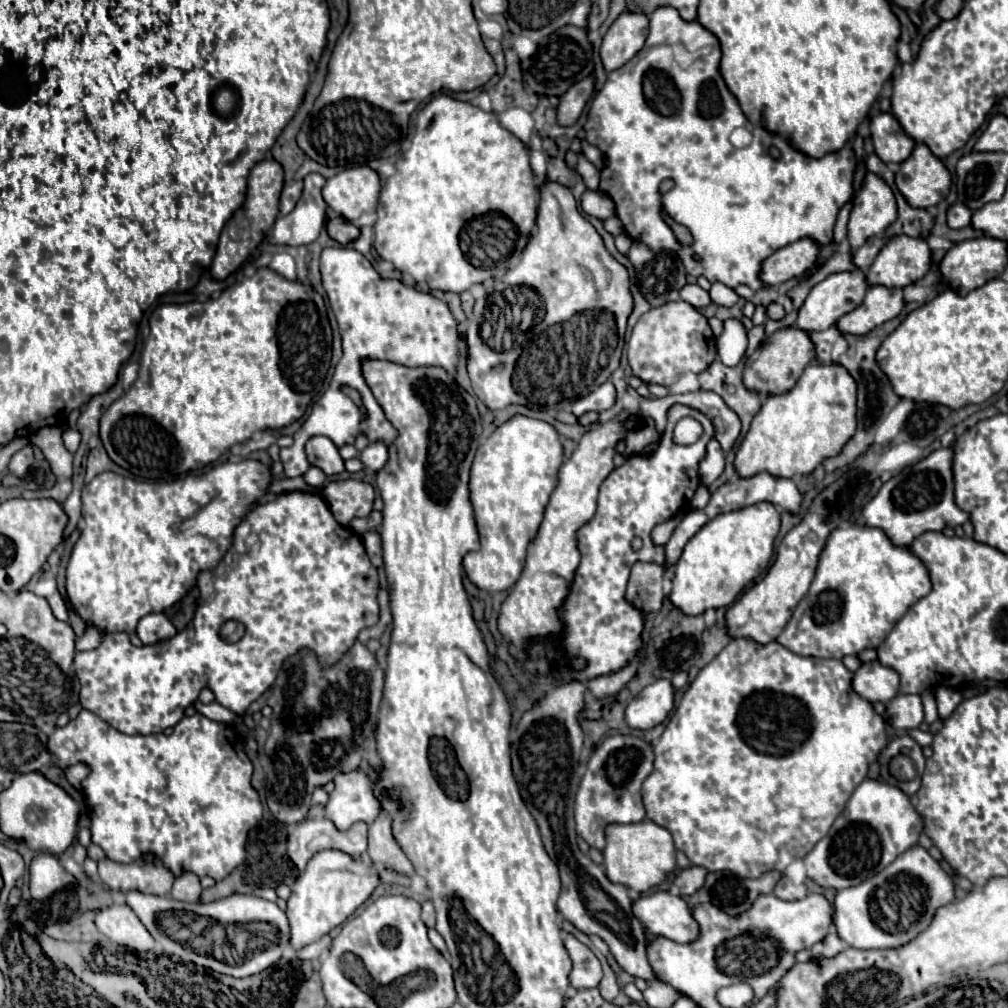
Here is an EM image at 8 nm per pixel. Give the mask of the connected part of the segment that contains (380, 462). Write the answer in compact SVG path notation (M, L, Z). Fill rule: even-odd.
M370 443L362 453L360 453L360 461L364 463L364 467L368 467L370 471L378 473L386 461L388 461L388 447L384 443Z

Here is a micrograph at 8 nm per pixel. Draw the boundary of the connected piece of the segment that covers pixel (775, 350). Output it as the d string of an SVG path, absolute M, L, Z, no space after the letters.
M784 327L780 331L774 331L768 339L768 343L760 345L744 363L744 385L748 389L756 389L758 393L786 393L796 385L800 373L806 365L810 365L816 359L814 343L810 335L798 327Z

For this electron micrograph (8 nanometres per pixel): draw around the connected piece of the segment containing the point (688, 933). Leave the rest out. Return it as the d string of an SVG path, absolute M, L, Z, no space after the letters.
M668 891L642 895L634 903L634 913L654 935L676 943L692 943L700 937L700 927L692 917L692 909L682 897Z

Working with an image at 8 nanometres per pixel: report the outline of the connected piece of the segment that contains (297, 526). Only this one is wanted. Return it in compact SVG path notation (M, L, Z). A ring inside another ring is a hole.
M286 491L286 493L278 495L274 501L258 505L254 511L246 513L246 517L234 527L232 545L226 551L226 555L220 559L220 563L214 569L200 571L198 573L198 583L200 583L200 597L198 597L198 607L196 607L194 619L182 631L178 631L174 637L158 641L154 645L134 647L130 643L128 633L110 633L110 635L104 635L100 639L100 645L96 649L76 653L76 657L74 657L74 671L78 667L76 677L78 677L80 685L82 685L82 689L80 689L80 703L82 703L84 709L96 713L100 719L104 719L108 725L112 725L120 733L128 733L128 735L160 733L160 731L164 731L168 727L174 727L176 721L180 721L182 711L198 699L198 693L204 687L208 687L214 693L214 697L216 697L216 701L220 705L224 705L226 709L242 715L242 713L246 713L248 705L252 701L256 701L274 683L276 673L280 671L280 661L284 661L284 657L288 657L288 653L296 653L296 649L308 647L308 649L314 649L318 653L318 657L320 657L320 661L324 661L324 665L332 665L332 661L338 661L354 645L360 629L370 627L370 625L374 625L378 621L378 601L376 601L378 575L376 575L376 567L370 563L370 559L366 555L366 549L362 545L362 539L356 533L352 533L348 527L342 527L340 523L336 523L332 513L330 513L330 509L328 509L328 505L324 505L324 499L320 495L316 495L316 493ZM230 619L244 625L246 631L244 631L242 639L236 641L236 643L214 643L214 639L220 637L220 627L226 621L230 621Z

